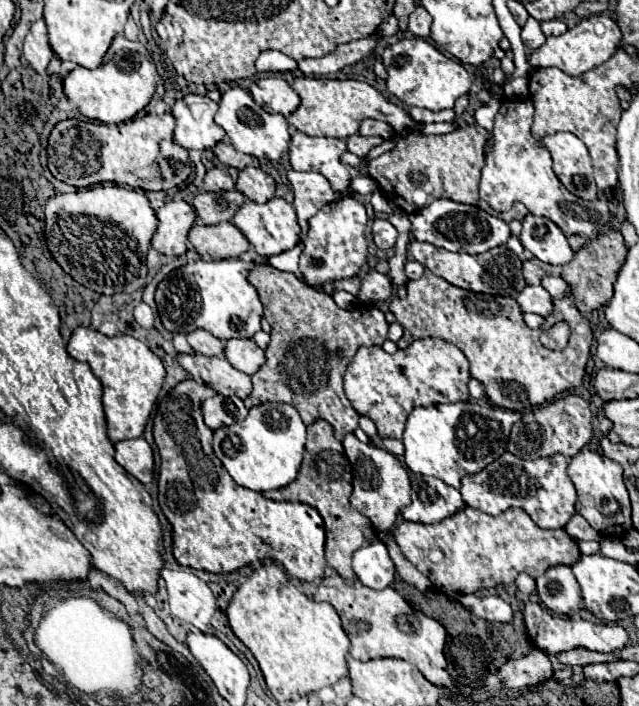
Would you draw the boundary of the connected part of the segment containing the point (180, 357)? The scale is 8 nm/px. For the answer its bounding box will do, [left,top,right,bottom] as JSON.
[177,354,251,398]

